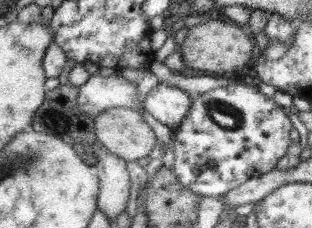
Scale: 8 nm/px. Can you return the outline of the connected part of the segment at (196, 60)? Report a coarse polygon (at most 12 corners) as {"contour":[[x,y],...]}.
{"contour":[[210,18],[177,49],[187,67],[244,67],[256,43],[236,24]]}

